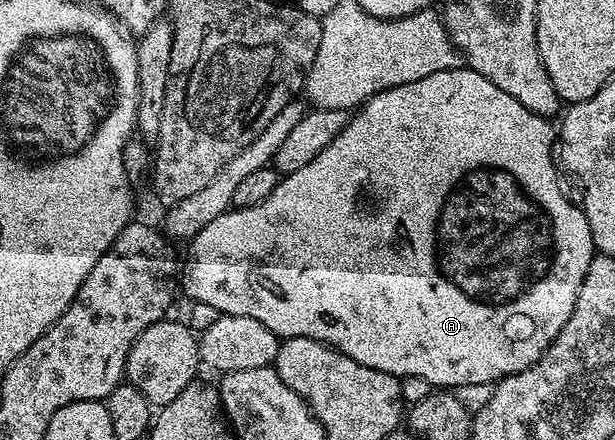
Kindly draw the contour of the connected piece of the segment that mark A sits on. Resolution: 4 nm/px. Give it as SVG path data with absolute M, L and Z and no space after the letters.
M466 66L441 70L417 82L379 92L361 105L348 119L341 134L337 134L337 138L333 138L333 142L329 142L309 166L286 173L269 198L257 206L221 213L190 240L191 253L187 256L183 284L181 280L182 291L184 288L194 303L217 306L224 316L257 318L261 326L269 326L277 337L313 338L353 358L353 362L361 362L361 366L400 378L425 378L425 382L439 390L454 390L475 380L490 385L504 380L507 375L533 366L543 357L545 350L549 350L557 334L561 334L565 322L569 322L573 314L591 259L597 254L582 207L578 203L570 204L559 185L560 169L553 151L553 128L547 124L550 123L544 117L525 110L517 98L505 94L505 90L497 90L489 78Z

